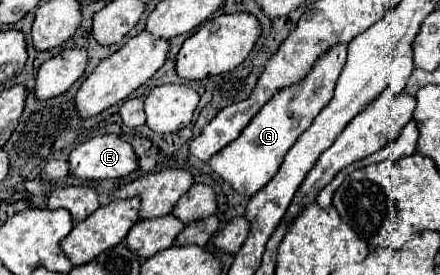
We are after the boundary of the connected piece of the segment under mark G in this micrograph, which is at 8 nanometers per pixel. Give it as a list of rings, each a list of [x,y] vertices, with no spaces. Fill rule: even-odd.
[[[337,43],[331,51],[327,51],[327,55],[319,57],[319,63],[311,67],[303,83],[277,91],[277,95],[263,105],[263,111],[259,111],[259,115],[255,115],[255,119],[251,119],[251,123],[243,129],[243,135],[239,135],[235,143],[229,143],[225,151],[219,151],[219,155],[213,155],[211,161],[207,161],[211,169],[243,197],[253,197],[259,189],[263,189],[275,177],[289,147],[331,101],[337,77],[345,65],[345,57],[347,43]]]

